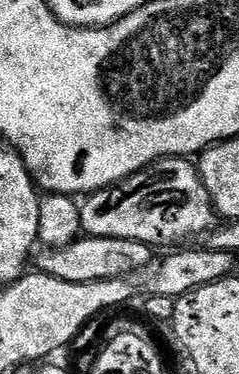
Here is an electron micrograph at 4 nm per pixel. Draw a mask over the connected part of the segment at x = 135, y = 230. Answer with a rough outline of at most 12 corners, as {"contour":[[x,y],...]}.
{"contour":[[166,157],[87,194],[87,236],[172,247],[218,221],[199,168]]}

